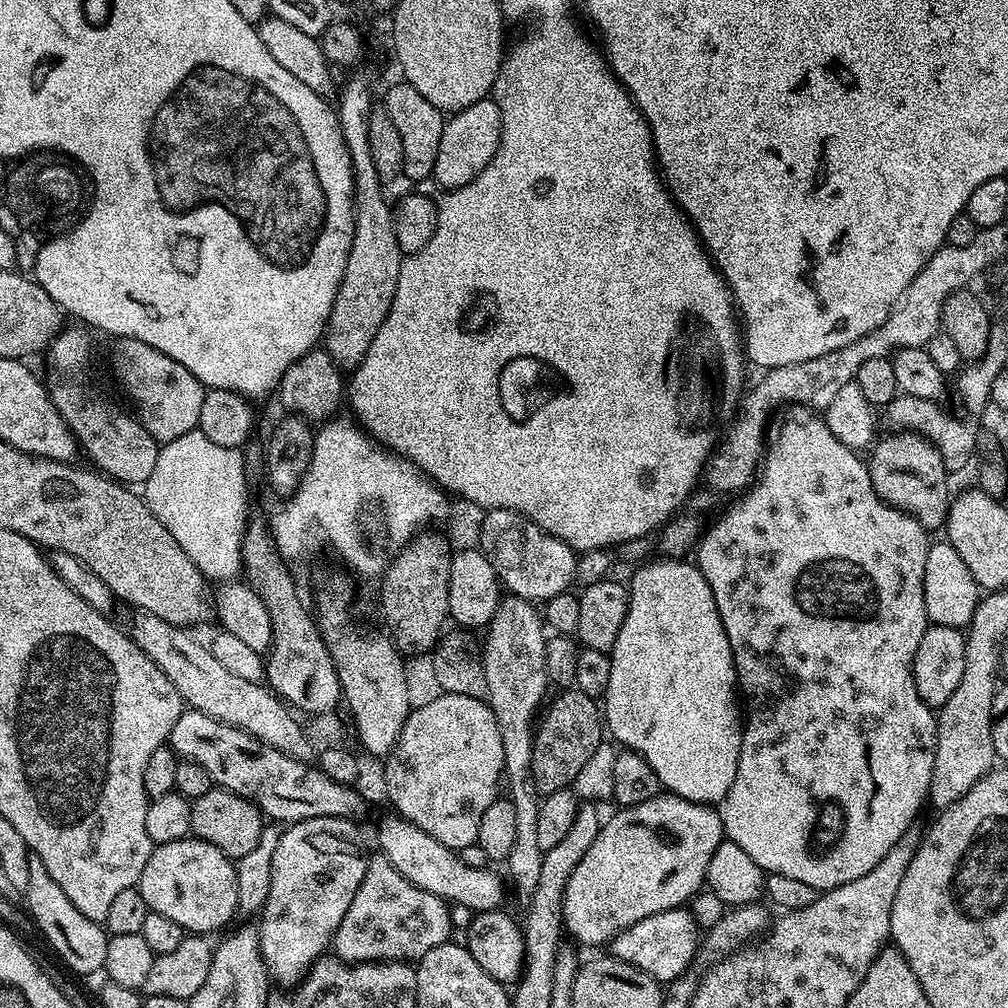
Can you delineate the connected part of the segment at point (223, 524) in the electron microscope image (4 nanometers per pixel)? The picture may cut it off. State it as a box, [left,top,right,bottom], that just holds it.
[142,431,250,582]

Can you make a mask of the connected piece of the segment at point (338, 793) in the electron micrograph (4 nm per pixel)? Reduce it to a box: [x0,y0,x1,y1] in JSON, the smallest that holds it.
[167,708,364,825]

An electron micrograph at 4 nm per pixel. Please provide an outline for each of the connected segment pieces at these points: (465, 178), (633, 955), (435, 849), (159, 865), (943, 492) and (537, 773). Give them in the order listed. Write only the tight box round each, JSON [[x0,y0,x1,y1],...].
[[431,100,501,191],[611,907,702,982],[376,814,506,914],[138,838,238,934],[867,430,950,529],[532,690,606,794]]

